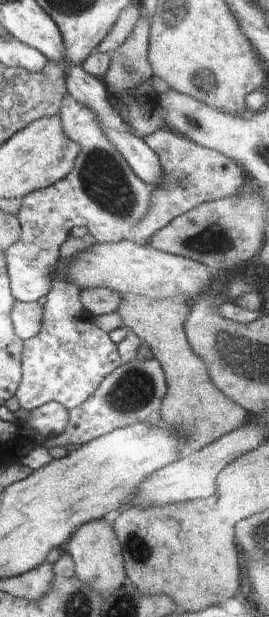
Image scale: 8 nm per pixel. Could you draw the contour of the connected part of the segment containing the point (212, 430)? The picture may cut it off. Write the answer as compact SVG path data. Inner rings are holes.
M129 293L120 296L121 302L116 312L123 326L138 336L140 341L146 342L165 375L167 392L161 403L161 424L184 428L190 436L189 449L202 448L244 426L250 413L212 385L202 360L188 345L185 323L191 313L190 302L176 297L150 299Z

